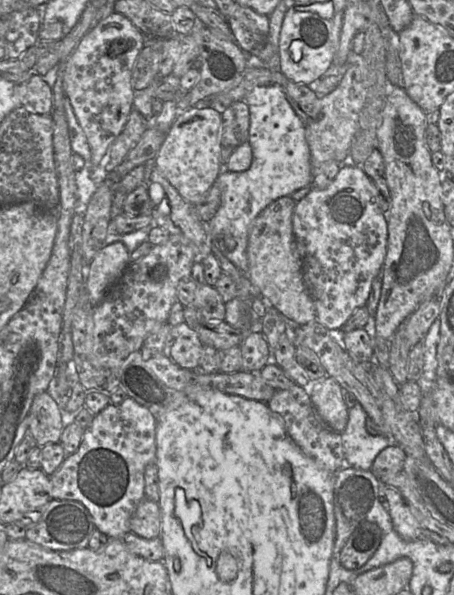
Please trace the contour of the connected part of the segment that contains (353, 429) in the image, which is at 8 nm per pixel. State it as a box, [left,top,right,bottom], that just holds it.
[341,402,393,470]

